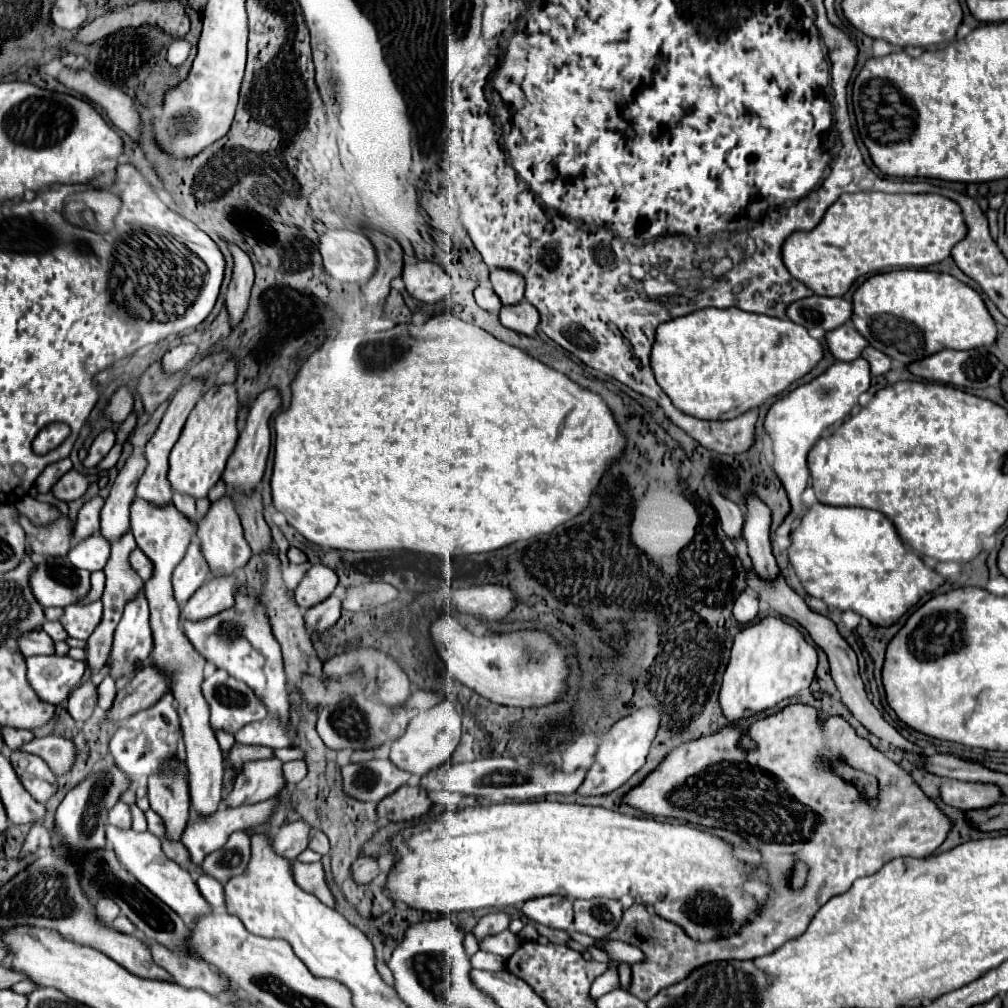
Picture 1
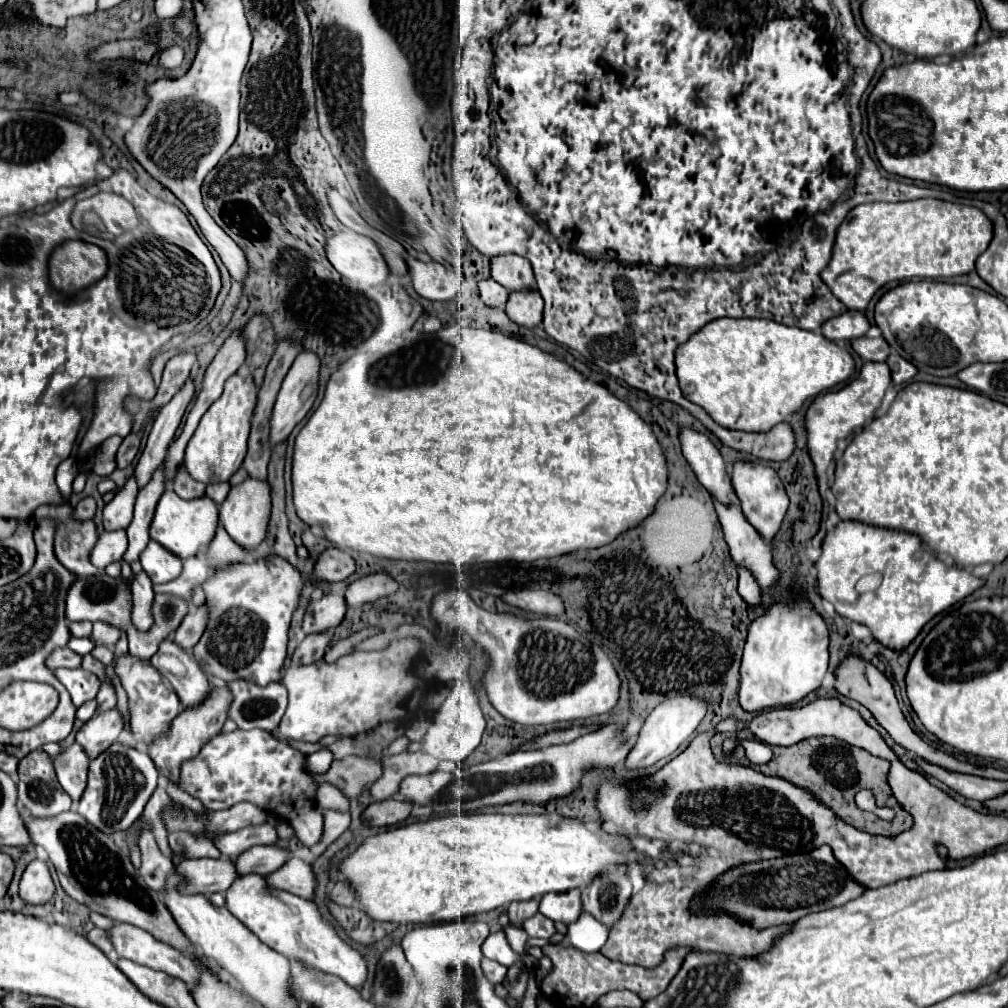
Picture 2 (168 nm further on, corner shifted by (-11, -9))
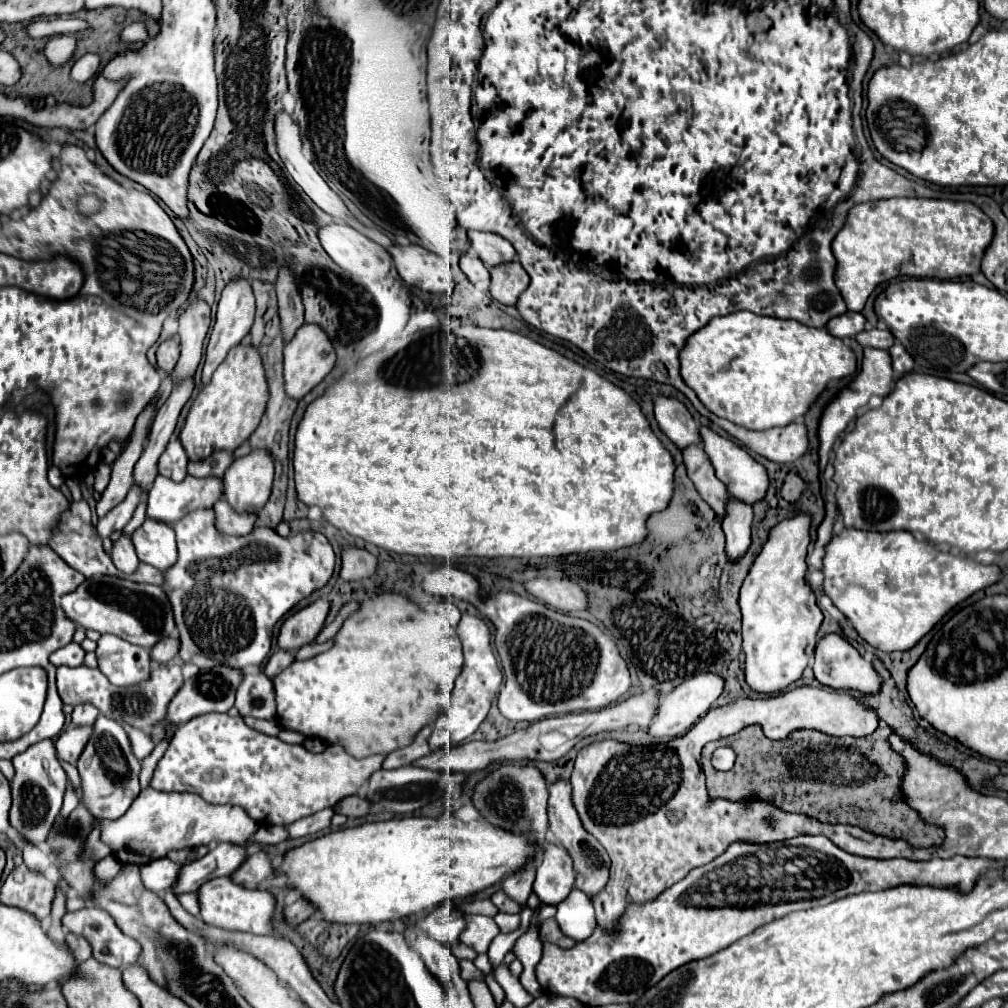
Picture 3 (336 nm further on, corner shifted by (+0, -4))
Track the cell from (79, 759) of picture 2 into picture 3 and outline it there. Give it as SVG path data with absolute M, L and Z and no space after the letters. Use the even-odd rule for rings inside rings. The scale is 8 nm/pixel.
M73 787L67 789L67 795L64 795L63 805L60 811L60 818L63 821L60 821L60 825L66 822L70 813L77 807L77 795L73 791Z

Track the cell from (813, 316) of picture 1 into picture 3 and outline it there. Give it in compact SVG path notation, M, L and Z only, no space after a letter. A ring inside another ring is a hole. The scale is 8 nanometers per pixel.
M847 311L845 315L839 315L837 319L831 319L827 323L827 331L839 339L843 337L855 337L865 329L867 319L861 313L851 313Z

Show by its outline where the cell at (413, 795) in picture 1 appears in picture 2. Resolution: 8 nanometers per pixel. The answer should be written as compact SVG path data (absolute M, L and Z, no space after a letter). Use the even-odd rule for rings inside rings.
M410 800L374 802L368 810L364 810L364 822L370 826L394 826L412 814L412 806L414 804Z

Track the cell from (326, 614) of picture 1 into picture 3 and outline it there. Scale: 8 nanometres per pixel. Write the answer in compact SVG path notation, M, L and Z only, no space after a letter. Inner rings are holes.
M275 651L275 653L269 657L263 673L265 673L269 679L273 679L275 675L279 675L285 667L289 667L289 665L293 663L293 657L295 657L295 655L293 655L291 651Z

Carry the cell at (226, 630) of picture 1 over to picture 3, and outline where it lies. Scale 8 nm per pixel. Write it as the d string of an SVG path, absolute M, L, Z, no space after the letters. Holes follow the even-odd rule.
M195 509L191 511L189 515L185 515L181 521L175 523L175 533L177 533L177 547L179 547L179 559L175 565L171 565L163 575L165 575L165 581L161 585L161 589L165 591L171 607L173 607L173 615L175 615L175 625L179 629L179 639L181 639L181 649L179 649L179 655L185 663L193 663L201 669L211 669L211 667L217 667L217 665L231 665L231 667L237 667L237 669L247 669L249 665L261 665L261 661L267 657L269 649L271 649L271 637L273 637L273 627L275 623L285 615L289 613L301 599L309 597L313 591L321 589L333 575L333 569L335 569L335 553L333 553L333 547L331 543L327 541L327 537L323 533L307 533L307 531L299 531L299 533L291 533L287 537L281 537L277 531L273 531L271 527L255 527L249 535L241 535L241 537L235 537L235 535L225 535L217 529L215 525L215 513L213 509Z

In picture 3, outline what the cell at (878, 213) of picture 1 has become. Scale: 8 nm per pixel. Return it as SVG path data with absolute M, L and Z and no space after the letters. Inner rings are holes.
M897 197L881 199L873 203L859 203L849 211L845 227L833 241L833 253L837 257L837 287L847 303L849 311L863 311L869 295L883 281L895 277L917 277L917 279L953 279L961 275L975 275L981 271L981 259L985 247L993 241L993 221L973 203L947 201L947 199L917 199Z

